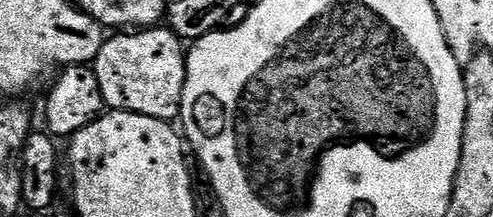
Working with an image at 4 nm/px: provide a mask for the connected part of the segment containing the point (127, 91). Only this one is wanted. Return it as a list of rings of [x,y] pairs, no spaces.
[[[167,26],[112,34],[98,50],[94,67],[102,98],[113,112],[146,114],[169,122],[180,114],[186,82],[186,48],[179,36]]]

